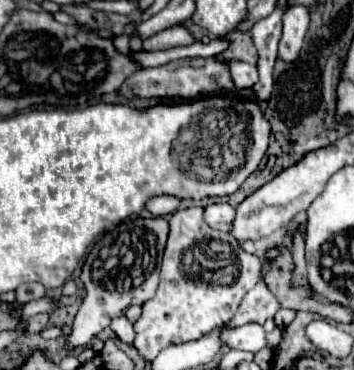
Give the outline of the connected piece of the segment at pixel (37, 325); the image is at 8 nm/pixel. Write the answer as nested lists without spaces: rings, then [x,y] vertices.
[[[39,313],[39,315],[35,315],[35,317],[29,321],[27,331],[29,331],[29,333],[39,333],[39,331],[43,331],[47,325],[49,325],[49,315],[47,315],[47,313]]]

